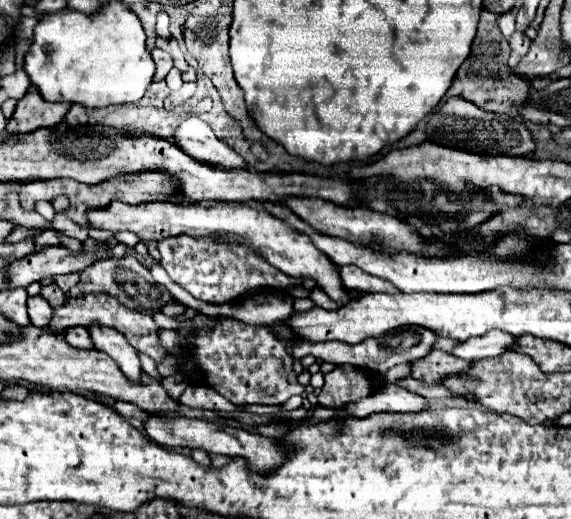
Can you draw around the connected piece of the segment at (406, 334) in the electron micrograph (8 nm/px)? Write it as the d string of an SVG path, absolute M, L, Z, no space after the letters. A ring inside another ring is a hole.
M274 324L272 330L280 340L290 344L294 358L304 358L306 354L312 354L320 362L330 362L330 364L336 364L336 366L344 366L344 364L366 366L366 368L370 368L370 370L374 370L378 374L384 374L386 370L390 370L396 364L414 362L414 360L424 358L430 352L430 348L432 348L432 344L436 340L436 336L430 330L420 328L420 326L402 326L402 328L396 328L396 330L388 332L388 334L384 334L384 336L374 336L374 338L368 338L368 340L364 340L360 344L354 344L354 346L344 344L344 342L336 342L336 340L320 342L320 344L308 344L308 342L302 342L302 340L294 340L286 326L276 326Z

